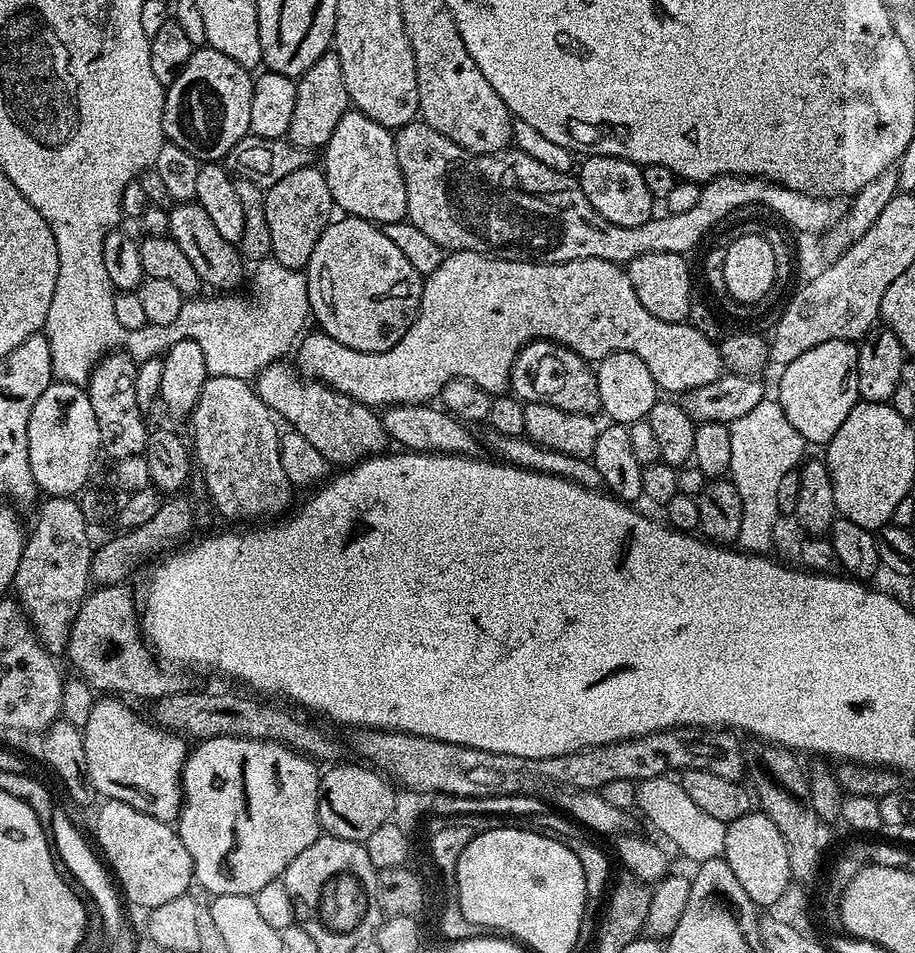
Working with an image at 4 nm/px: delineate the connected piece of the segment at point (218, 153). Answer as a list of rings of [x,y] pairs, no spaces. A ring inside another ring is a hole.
[[[207,46],[195,49],[182,74],[164,93],[164,135],[201,162],[220,162],[242,137],[249,135],[253,77],[226,54]]]

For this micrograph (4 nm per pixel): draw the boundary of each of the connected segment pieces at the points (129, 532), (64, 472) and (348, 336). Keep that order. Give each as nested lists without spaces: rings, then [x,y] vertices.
[[[174,494],[167,497],[158,512],[149,522],[142,526],[127,529],[120,536],[110,539],[104,546],[97,547],[92,557],[91,577],[97,583],[107,586],[126,580],[126,576],[142,561],[156,554],[173,549],[190,530],[194,522],[194,508],[185,494]]]
[[[63,382],[46,386],[30,410],[28,427],[28,457],[37,489],[45,497],[75,497],[89,483],[88,475],[101,452],[98,422],[87,391],[81,385]]]
[[[344,214],[339,218],[333,219],[326,230],[322,230],[322,238],[318,238],[314,254],[310,254],[306,275],[312,307],[311,319],[320,323],[317,324],[319,331],[334,338],[334,342],[342,342],[342,346],[350,346],[350,350],[385,352],[404,337],[406,330],[410,330],[416,320],[424,277],[418,270],[414,270],[414,266],[410,266],[410,258],[406,258],[406,254],[402,254],[402,250],[398,250],[390,238],[386,238],[383,227],[357,216]]]

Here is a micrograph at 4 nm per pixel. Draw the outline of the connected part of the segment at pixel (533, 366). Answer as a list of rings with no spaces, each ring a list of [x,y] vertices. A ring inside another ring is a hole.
[[[532,340],[519,352],[512,367],[510,392],[521,402],[558,406],[558,410],[583,416],[595,417],[601,411],[595,367],[553,340]]]

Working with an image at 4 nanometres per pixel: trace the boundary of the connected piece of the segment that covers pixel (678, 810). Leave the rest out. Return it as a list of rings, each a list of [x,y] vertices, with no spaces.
[[[667,775],[641,780],[636,785],[636,808],[641,812],[670,843],[693,862],[709,860],[715,856],[723,857],[726,830],[728,826],[718,822],[710,814],[698,810],[696,803],[689,798],[686,790],[675,779],[668,780]]]

